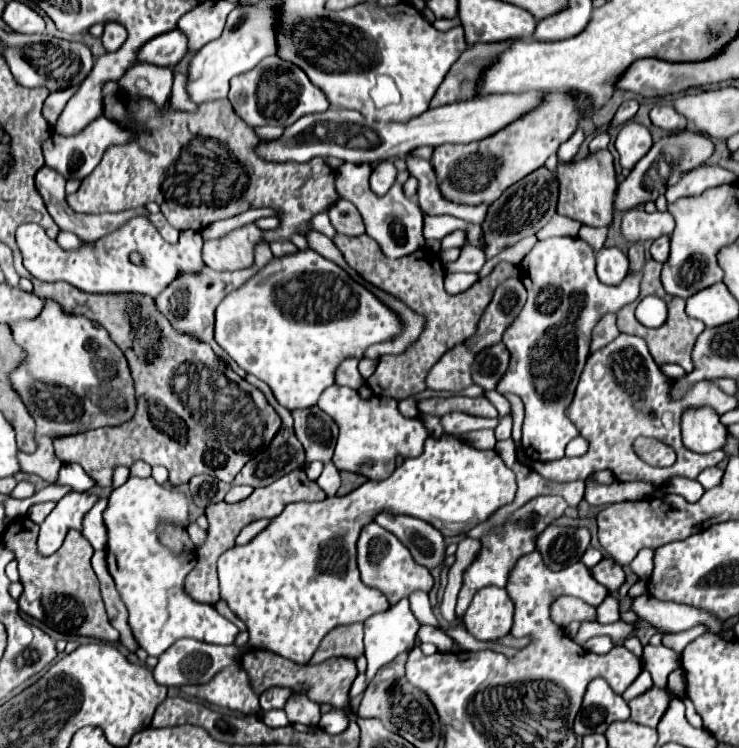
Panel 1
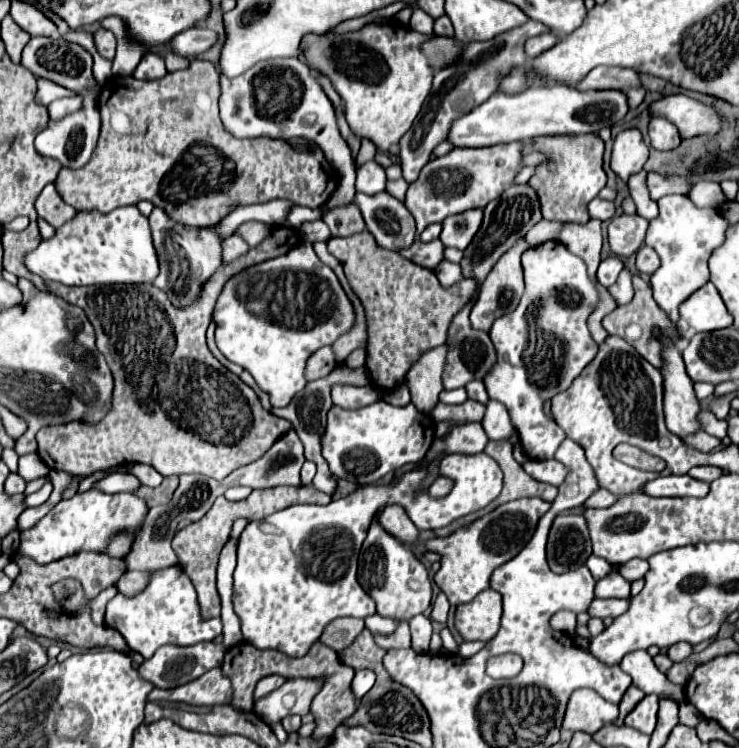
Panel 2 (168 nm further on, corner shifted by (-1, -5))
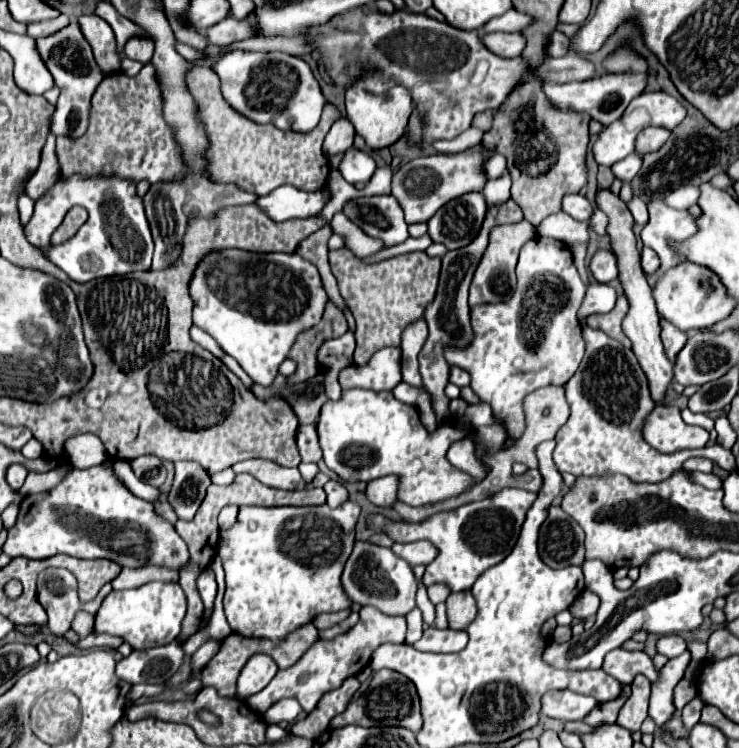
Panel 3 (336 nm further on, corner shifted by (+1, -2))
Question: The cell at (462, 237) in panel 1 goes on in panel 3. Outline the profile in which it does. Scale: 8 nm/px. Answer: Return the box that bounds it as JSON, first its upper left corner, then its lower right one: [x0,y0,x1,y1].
[426,192,486,250]

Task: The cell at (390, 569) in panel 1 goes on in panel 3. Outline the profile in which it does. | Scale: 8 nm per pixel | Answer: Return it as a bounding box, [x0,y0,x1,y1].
[340,542,418,616]

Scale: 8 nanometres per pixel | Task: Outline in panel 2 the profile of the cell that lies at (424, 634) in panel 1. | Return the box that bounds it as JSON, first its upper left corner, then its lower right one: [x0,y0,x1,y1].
[410,615,432,653]

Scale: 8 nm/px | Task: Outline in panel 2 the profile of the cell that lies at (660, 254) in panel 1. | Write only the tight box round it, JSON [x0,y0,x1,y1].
[636,245,660,275]

